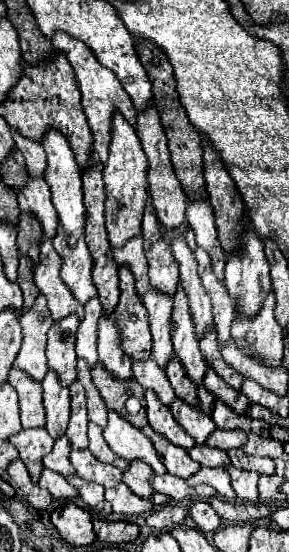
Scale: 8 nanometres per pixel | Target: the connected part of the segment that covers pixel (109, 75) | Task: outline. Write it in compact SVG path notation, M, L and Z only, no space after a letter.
M55 31L55 35L53 35L53 47L65 53L65 57L69 59L69 63L71 63L71 67L75 71L77 85L79 85L79 91L81 91L81 105L83 105L83 111L87 115L87 121L89 121L89 127L91 127L91 133L93 133L93 151L105 163L107 161L107 151L109 151L109 141L111 141L111 119L113 119L113 113L115 111L123 113L125 119L131 125L135 125L137 109L133 107L129 95L121 87L117 75L113 75L113 71L109 71L107 67L103 67L97 61L95 53L83 41L73 39L71 35L67 35L63 31Z

